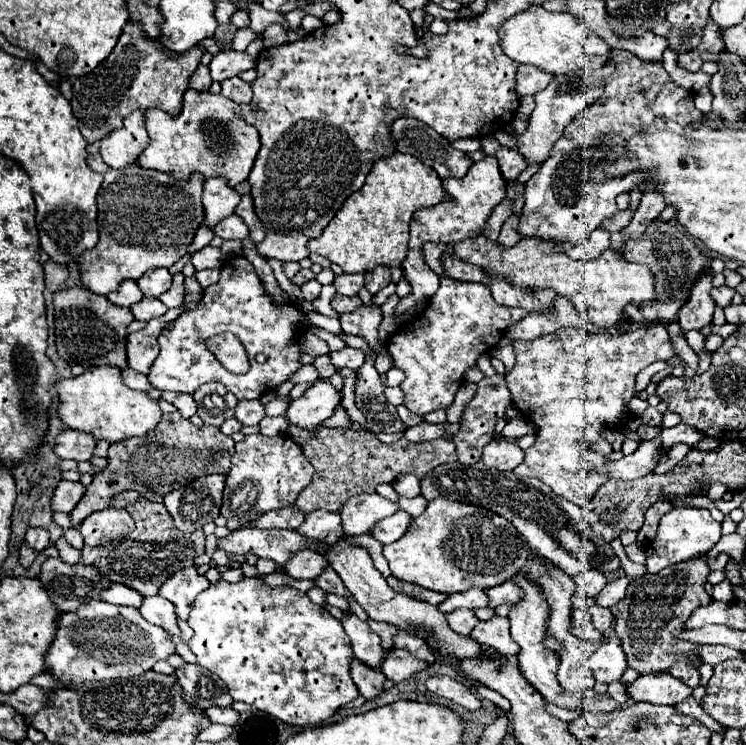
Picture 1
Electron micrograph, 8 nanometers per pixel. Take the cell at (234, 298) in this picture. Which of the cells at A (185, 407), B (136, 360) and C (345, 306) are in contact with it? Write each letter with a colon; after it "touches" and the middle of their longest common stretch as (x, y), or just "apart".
A: touches (177, 392)
B: touches (158, 342)
C: apart

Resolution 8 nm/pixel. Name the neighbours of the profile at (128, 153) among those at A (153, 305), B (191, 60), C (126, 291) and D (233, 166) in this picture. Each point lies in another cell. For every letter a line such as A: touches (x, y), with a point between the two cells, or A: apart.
A: apart
B: touches (122, 123)
C: apart
D: touches (148, 137)

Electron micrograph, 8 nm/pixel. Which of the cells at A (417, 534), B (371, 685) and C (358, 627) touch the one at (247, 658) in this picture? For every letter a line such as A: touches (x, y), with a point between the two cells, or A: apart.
A: apart
B: touches (352, 678)
C: touches (348, 637)

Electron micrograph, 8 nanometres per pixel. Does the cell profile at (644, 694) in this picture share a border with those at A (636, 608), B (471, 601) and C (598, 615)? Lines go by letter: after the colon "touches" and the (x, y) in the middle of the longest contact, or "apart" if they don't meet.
A: touches (653, 672)
B: apart
C: apart

